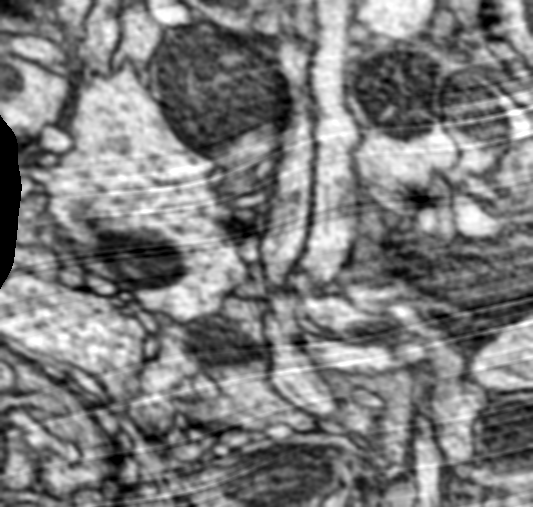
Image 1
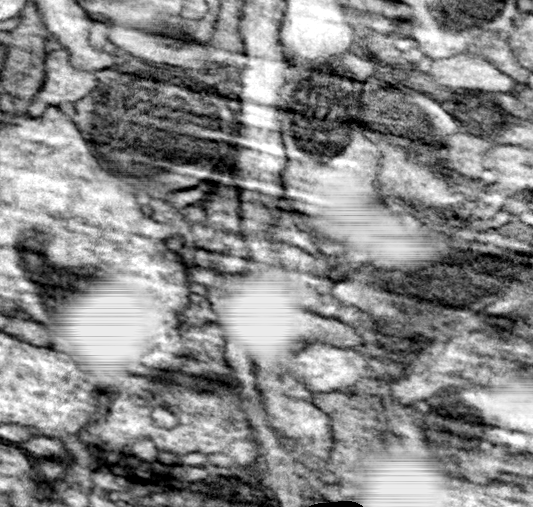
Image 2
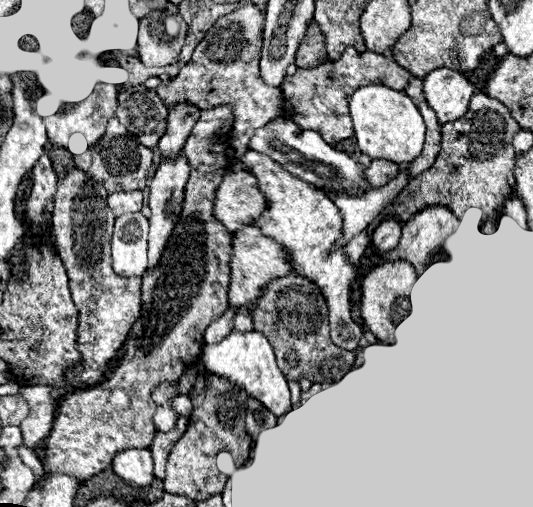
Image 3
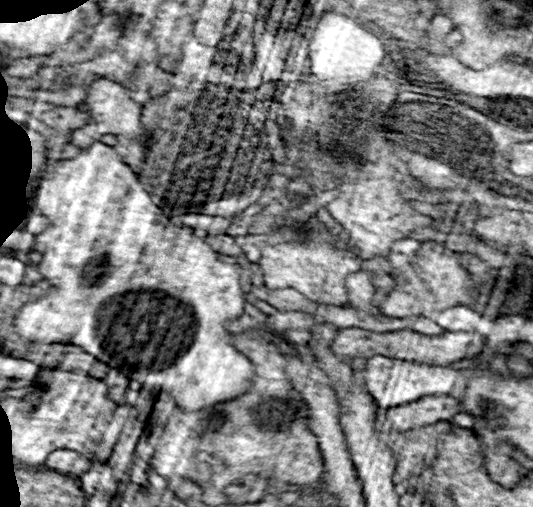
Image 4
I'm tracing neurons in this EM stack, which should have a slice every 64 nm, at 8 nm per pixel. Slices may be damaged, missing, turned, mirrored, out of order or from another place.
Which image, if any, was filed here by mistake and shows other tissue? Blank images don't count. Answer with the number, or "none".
3

